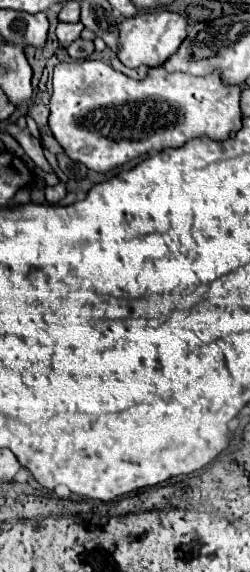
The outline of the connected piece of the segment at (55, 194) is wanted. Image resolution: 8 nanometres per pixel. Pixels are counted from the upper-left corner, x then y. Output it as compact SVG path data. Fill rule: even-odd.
M58 183L58 185L46 189L46 201L48 203L60 203L64 197L66 197L66 185L64 183Z

